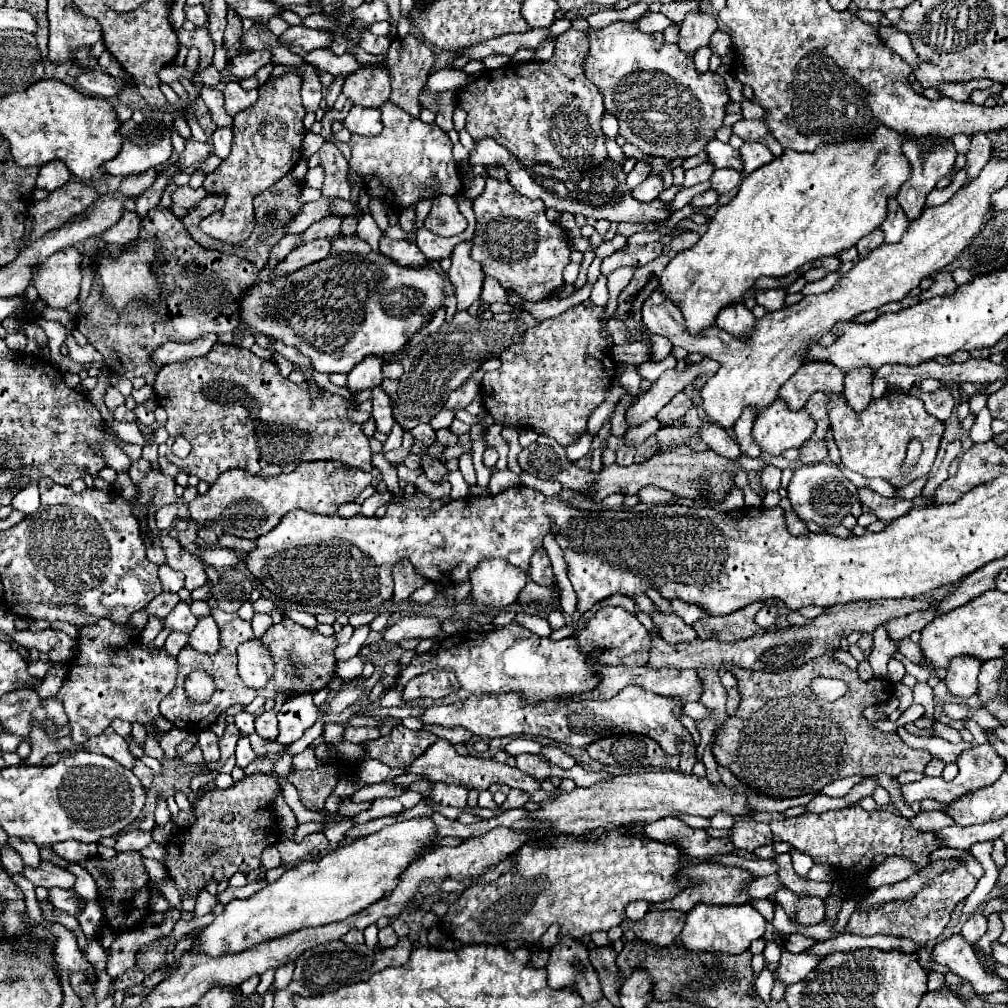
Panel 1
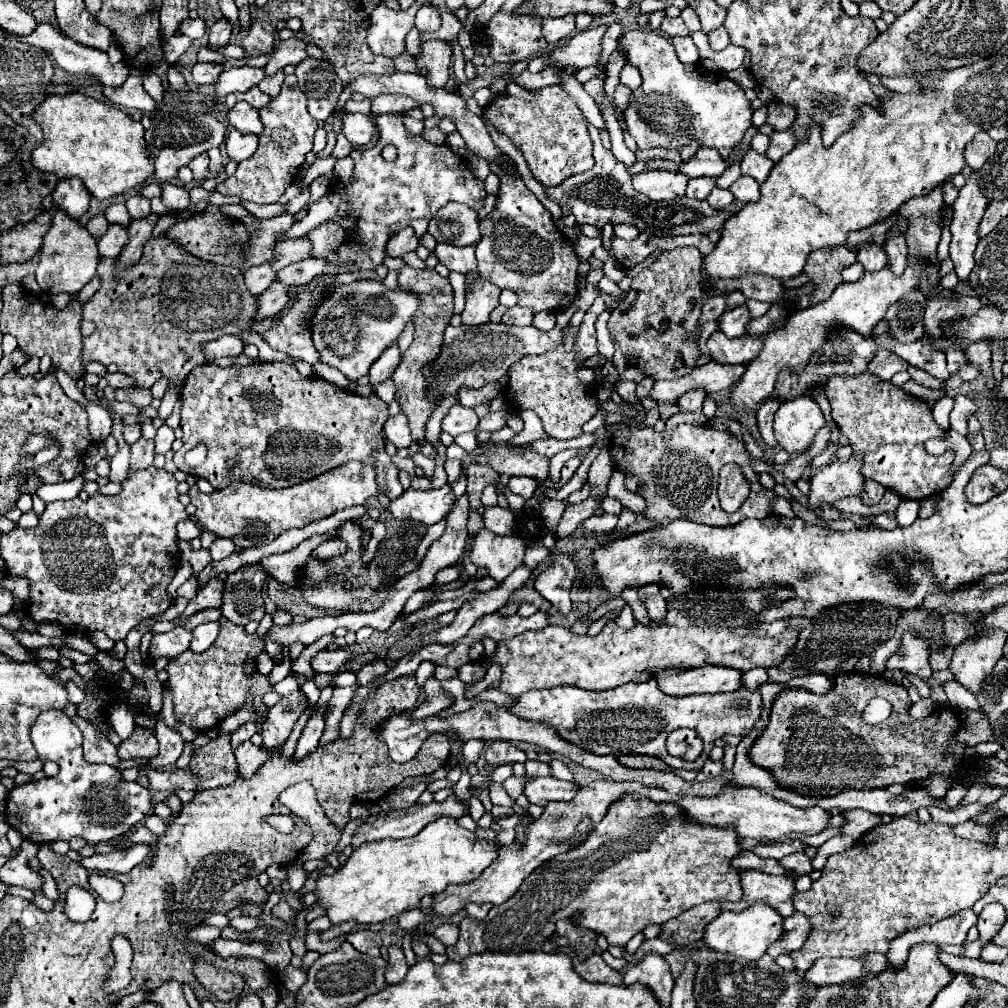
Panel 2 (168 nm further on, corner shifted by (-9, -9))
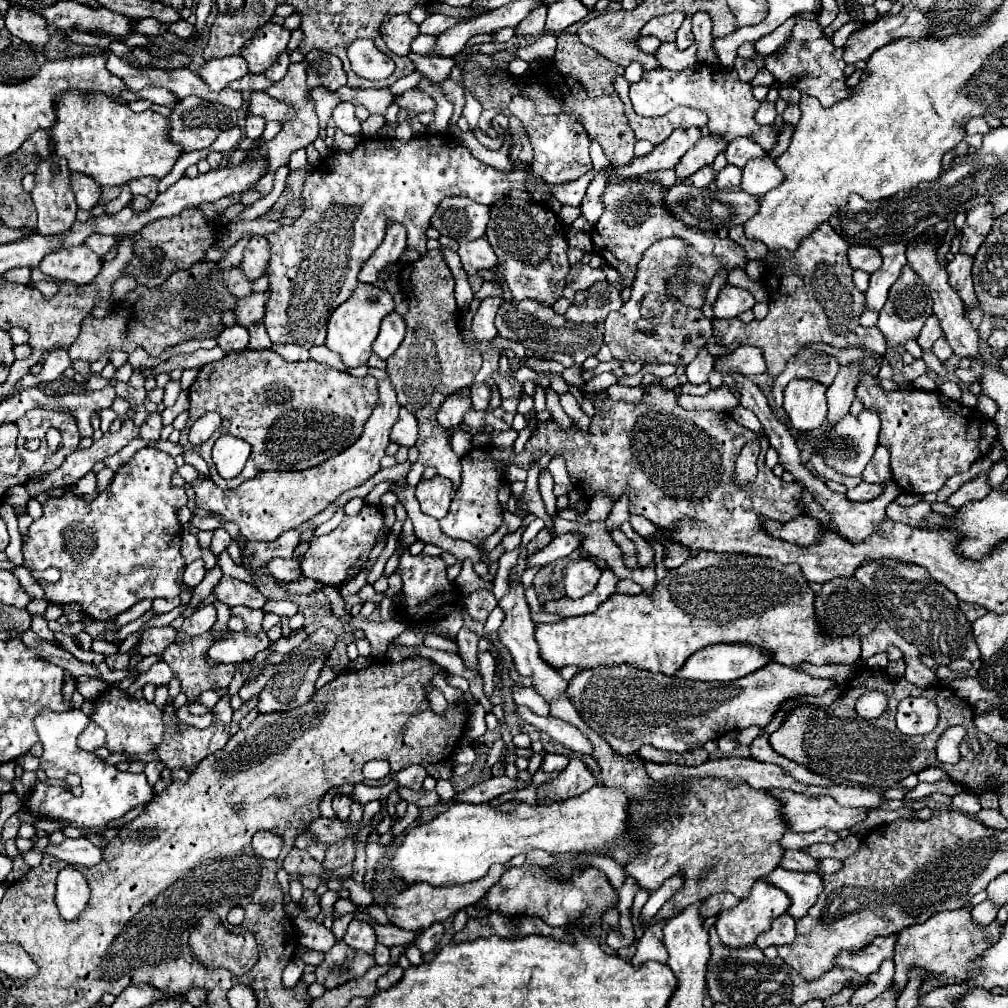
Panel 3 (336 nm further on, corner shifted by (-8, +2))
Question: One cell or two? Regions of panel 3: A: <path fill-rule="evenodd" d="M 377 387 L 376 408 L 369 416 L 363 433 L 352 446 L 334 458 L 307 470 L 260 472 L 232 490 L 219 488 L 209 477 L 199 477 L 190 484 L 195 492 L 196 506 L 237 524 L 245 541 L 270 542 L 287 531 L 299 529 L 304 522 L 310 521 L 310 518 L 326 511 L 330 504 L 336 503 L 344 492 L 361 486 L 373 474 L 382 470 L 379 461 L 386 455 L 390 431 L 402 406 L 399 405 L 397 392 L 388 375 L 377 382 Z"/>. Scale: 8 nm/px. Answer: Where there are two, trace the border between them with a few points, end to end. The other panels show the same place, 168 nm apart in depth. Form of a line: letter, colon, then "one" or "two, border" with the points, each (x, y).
A: one

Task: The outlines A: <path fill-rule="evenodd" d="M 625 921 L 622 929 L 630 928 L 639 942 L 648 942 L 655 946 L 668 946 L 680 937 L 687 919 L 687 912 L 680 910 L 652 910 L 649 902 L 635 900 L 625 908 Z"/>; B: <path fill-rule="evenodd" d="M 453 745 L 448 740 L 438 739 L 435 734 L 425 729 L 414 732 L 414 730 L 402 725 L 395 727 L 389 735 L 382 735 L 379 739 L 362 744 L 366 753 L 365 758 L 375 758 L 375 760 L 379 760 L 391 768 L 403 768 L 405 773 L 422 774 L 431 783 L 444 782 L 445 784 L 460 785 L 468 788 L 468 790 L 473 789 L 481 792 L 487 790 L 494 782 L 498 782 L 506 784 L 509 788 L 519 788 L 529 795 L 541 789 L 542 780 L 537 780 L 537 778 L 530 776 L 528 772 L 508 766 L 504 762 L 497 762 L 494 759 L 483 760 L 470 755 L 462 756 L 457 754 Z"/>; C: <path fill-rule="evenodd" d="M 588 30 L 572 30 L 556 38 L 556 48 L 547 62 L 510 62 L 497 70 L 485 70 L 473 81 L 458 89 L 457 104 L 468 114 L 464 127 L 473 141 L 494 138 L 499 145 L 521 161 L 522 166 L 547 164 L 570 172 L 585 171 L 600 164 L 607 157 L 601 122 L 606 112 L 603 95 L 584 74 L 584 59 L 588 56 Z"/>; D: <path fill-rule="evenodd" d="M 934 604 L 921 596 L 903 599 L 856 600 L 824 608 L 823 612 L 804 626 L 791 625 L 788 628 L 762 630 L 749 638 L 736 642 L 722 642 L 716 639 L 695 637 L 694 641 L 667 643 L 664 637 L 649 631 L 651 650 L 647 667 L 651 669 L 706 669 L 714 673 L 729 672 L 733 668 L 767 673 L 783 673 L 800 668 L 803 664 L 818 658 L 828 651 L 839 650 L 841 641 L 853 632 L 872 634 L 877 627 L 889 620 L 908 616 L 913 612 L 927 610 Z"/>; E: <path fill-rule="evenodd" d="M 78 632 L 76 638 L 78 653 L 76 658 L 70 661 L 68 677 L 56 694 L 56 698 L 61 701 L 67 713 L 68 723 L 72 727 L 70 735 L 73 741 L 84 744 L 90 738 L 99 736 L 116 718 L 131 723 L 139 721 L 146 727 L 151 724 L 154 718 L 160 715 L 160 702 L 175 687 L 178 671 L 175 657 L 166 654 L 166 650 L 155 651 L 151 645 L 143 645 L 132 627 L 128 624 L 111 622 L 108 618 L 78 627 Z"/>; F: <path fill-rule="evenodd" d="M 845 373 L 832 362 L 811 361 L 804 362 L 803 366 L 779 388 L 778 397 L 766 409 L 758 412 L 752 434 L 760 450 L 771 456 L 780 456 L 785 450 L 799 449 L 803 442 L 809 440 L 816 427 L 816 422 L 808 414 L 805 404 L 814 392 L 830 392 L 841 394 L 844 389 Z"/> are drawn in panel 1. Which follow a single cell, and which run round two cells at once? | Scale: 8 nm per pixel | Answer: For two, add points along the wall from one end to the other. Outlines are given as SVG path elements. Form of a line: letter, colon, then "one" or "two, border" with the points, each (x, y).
A: two, border (650, 909), (643, 917), (635, 921), (630, 918), (626, 919)
B: two, border (437, 738), (421, 753), (406, 769)
C: one
D: one
E: one
F: two, border (777, 397), (780, 397), (792, 409), (804, 407)

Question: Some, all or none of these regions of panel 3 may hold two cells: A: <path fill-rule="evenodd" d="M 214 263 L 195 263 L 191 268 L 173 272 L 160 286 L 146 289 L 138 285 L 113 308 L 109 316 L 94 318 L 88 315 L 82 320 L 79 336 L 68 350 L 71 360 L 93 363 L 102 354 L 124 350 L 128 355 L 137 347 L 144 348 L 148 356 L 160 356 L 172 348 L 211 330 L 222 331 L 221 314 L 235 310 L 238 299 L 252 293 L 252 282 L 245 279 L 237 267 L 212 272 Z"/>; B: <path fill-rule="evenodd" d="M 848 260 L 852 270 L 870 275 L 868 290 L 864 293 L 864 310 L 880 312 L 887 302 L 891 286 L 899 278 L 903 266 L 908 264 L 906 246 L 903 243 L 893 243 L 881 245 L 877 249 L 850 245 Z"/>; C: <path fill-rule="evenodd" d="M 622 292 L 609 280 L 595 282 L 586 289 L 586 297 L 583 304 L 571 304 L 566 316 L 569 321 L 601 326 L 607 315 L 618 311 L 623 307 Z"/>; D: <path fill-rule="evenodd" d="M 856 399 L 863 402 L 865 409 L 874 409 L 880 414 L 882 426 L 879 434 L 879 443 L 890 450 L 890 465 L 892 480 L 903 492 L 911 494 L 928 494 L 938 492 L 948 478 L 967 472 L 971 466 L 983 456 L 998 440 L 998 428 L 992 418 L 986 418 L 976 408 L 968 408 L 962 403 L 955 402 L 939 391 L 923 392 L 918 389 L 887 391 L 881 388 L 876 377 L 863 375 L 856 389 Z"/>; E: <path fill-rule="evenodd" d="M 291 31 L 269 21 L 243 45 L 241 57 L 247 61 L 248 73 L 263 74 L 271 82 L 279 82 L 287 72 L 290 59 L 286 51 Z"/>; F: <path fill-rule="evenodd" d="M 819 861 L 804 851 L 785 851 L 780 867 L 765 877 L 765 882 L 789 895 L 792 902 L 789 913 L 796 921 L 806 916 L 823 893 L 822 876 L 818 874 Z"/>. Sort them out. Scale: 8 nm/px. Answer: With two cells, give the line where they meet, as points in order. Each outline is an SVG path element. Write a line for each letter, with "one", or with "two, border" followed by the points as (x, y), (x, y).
A: two, border (222, 271), (221, 276), (224, 285), (237, 299)
B: two, border (878, 248), (881, 265), (870, 275)
C: one
D: one
E: two, border (285, 51), (283, 50), (271, 65), (261, 72)
F: two, border (780, 867), (801, 872), (813, 871), (817, 873)

